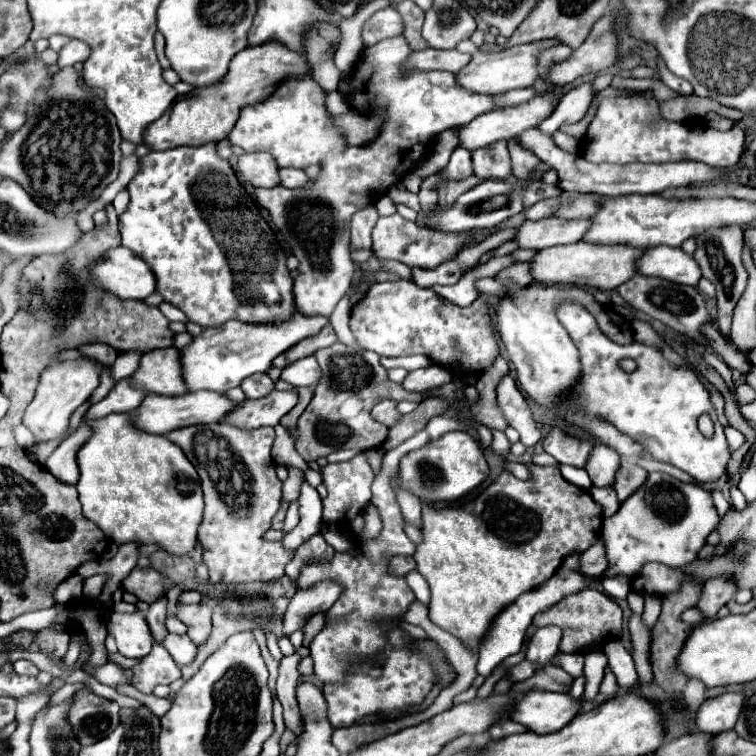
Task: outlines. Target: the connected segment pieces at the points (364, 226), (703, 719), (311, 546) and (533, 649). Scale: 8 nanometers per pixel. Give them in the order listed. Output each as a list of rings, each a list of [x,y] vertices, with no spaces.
[[[366,207],[354,213],[350,223],[350,235],[352,235],[352,247],[354,249],[370,249],[372,247],[372,229],[378,221],[376,207]]]
[[[724,693],[720,697],[706,699],[696,715],[696,727],[702,733],[718,735],[726,729],[734,729],[738,715],[744,707],[744,693]]]
[[[318,533],[318,535],[314,535],[314,537],[310,537],[304,545],[300,545],[300,547],[294,551],[290,563],[286,565],[286,575],[288,575],[292,581],[296,581],[302,565],[312,563],[312,561],[328,561],[332,555],[334,555],[334,549],[332,549],[332,547],[324,541],[324,537]]]
[[[546,625],[536,631],[536,635],[530,639],[530,647],[526,653],[526,659],[538,665],[548,663],[556,653],[562,639],[562,629],[556,625]]]

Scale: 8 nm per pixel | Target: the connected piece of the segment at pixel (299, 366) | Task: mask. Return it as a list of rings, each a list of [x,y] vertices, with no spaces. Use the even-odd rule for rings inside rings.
[[[304,357],[300,361],[294,361],[290,367],[282,369],[282,381],[290,383],[292,387],[306,387],[306,385],[318,385],[320,381],[320,367],[314,357]]]

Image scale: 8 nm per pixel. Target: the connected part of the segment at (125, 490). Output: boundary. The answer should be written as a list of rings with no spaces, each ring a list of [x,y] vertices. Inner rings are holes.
[[[138,411],[86,421],[92,429],[92,435],[78,449],[76,455],[80,467],[80,481],[76,487],[80,493],[82,511],[90,521],[94,521],[104,531],[104,535],[110,541],[118,545],[130,541],[146,545],[158,543],[164,551],[174,555],[190,553],[196,547],[198,525],[202,521],[204,511],[198,473],[176,443],[170,443],[164,435],[150,435],[146,431],[138,431],[138,427],[134,427],[134,415],[138,415]]]

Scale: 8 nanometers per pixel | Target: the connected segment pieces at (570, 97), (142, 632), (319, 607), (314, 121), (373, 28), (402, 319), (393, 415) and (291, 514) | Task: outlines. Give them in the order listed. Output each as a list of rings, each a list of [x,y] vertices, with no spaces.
[[[584,83],[580,87],[570,89],[558,103],[558,107],[554,109],[554,113],[544,119],[538,129],[546,135],[552,135],[554,131],[558,131],[564,123],[576,123],[584,117],[584,113],[588,111],[590,103],[594,99],[594,91],[592,91],[592,83]]]
[[[112,613],[106,623],[108,633],[116,639],[118,653],[124,657],[146,657],[152,649],[152,633],[144,613]]]
[[[322,581],[306,591],[296,591],[282,617],[284,635],[288,637],[290,633],[302,629],[306,621],[318,611],[328,611],[340,595],[342,595],[342,587],[334,581]]]
[[[306,75],[302,79],[288,79],[264,103],[248,105],[242,109],[228,141],[248,153],[270,153],[276,159],[278,167],[304,169],[308,165],[320,165],[330,151],[342,151],[346,147],[346,139],[332,125],[332,117],[328,115],[324,101],[326,93],[318,87],[312,75]]]
[[[386,7],[386,9],[380,9],[376,11],[364,25],[364,31],[362,31],[362,37],[364,37],[364,43],[366,47],[368,45],[374,45],[386,37],[392,37],[392,35],[402,35],[404,27],[402,27],[402,17],[398,15],[398,11],[394,7]]]
[[[398,279],[392,283],[376,283],[370,287],[366,297],[352,307],[350,313],[350,329],[362,349],[374,351],[380,357],[402,357],[402,355],[426,355],[438,361],[440,365],[448,367],[464,367],[466,373],[482,373],[492,365],[492,361],[498,357],[498,343],[494,339],[492,327],[490,327],[490,315],[484,301],[476,299],[470,307],[458,307],[440,295],[436,295],[432,289],[422,289],[412,281]]]
[[[384,399],[384,401],[380,401],[380,403],[372,409],[372,417],[374,417],[378,423],[382,423],[382,425],[392,427],[392,425],[396,425],[396,423],[400,421],[400,417],[402,417],[402,415],[398,413],[398,409],[396,409],[394,401]]]
[[[294,501],[294,503],[290,503],[290,507],[288,507],[288,513],[286,513],[286,521],[284,521],[282,531],[284,531],[284,533],[292,531],[292,529],[296,527],[296,523],[298,523],[298,509],[296,509],[296,501]]]

